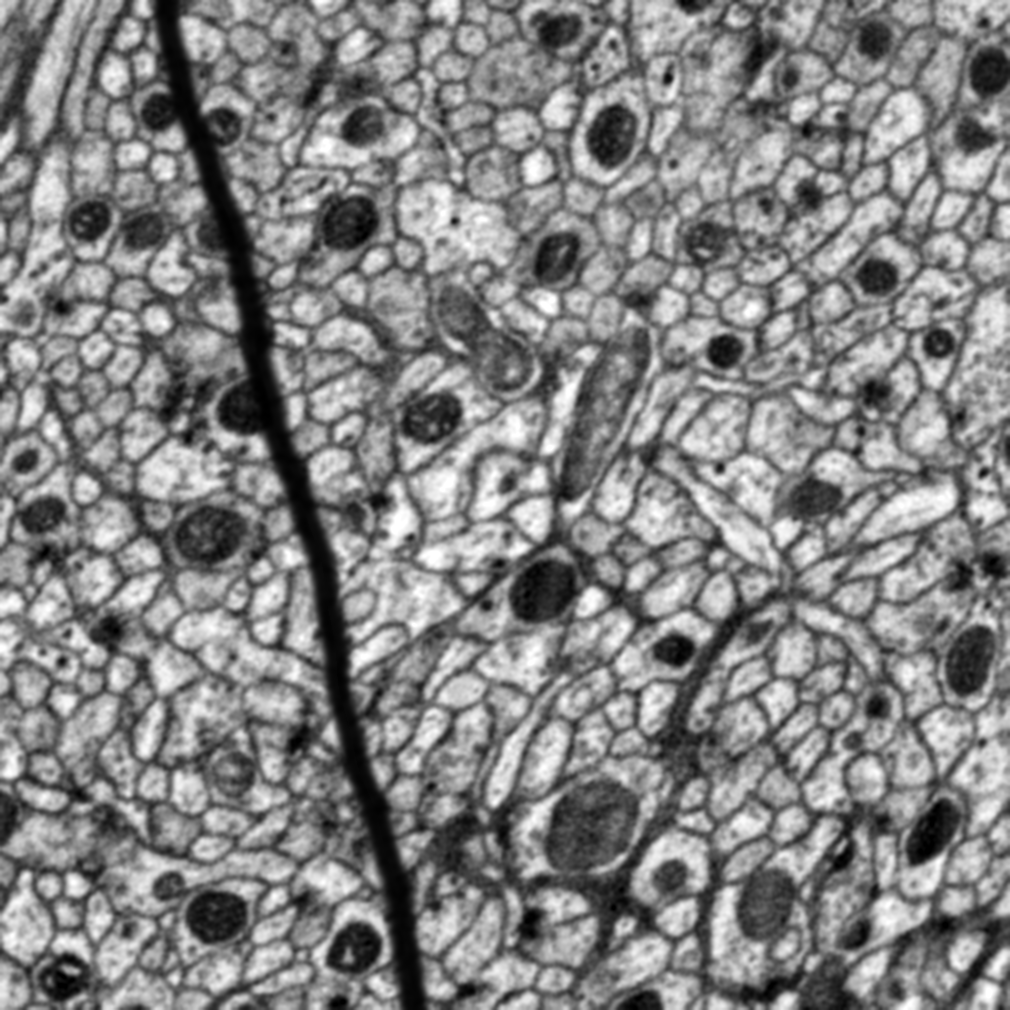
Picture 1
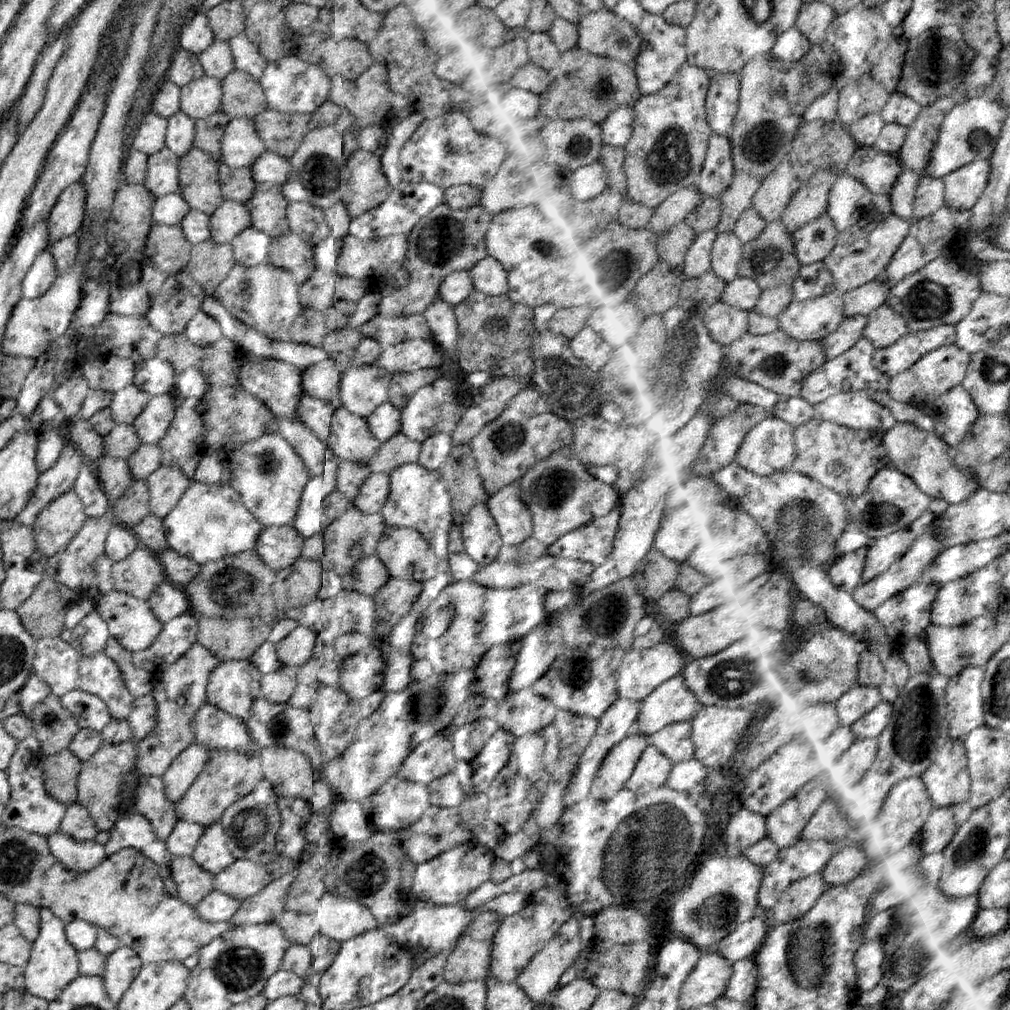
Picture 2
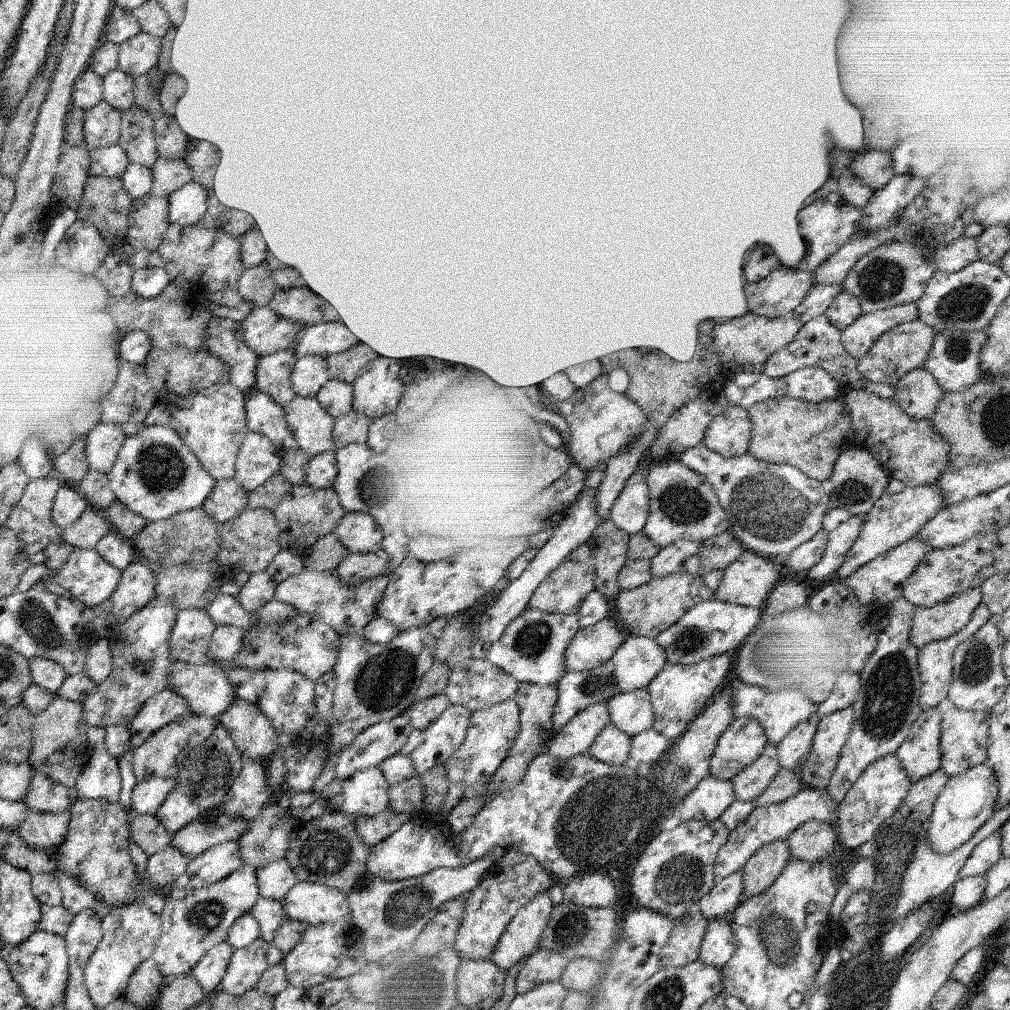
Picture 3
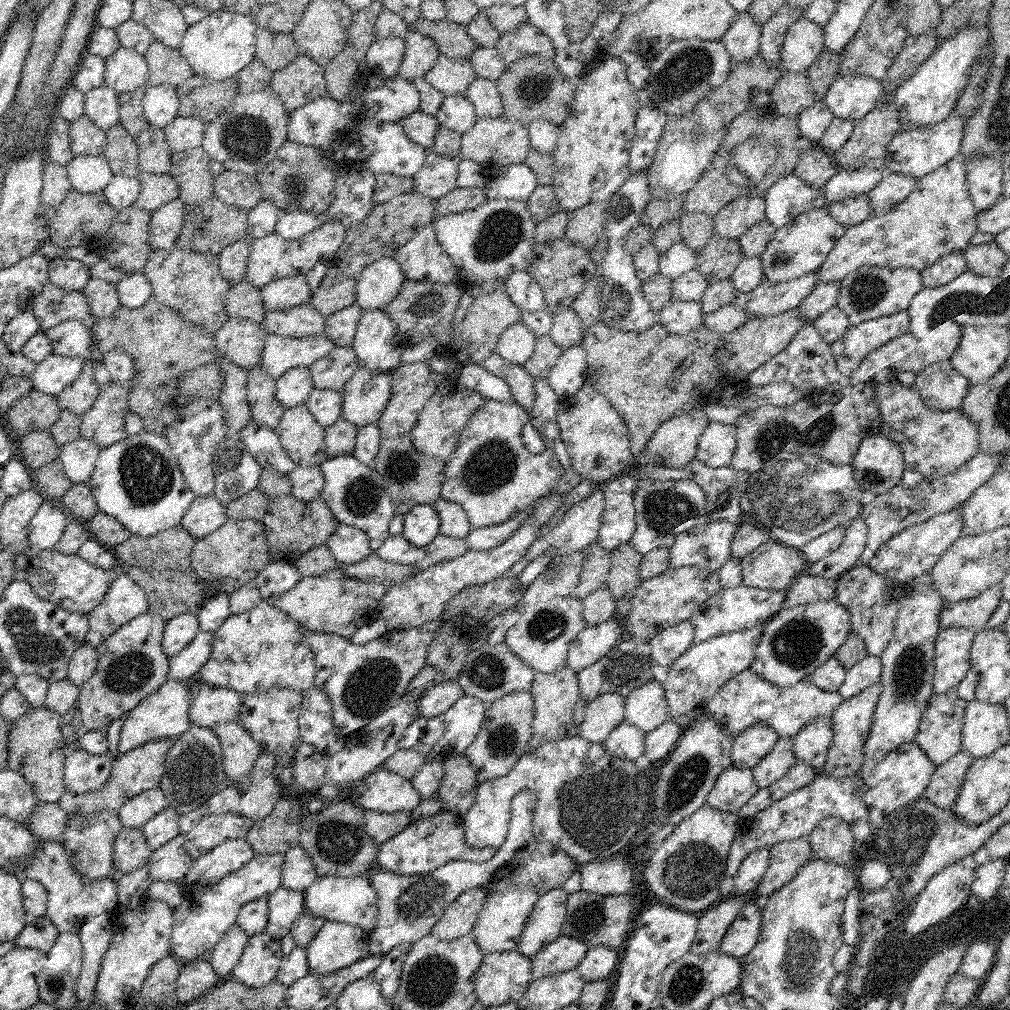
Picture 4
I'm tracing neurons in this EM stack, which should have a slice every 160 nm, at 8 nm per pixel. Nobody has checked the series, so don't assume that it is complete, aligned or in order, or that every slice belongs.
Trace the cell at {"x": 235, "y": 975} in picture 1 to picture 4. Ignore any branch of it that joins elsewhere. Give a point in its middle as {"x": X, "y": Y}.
{"x": 227, "y": 954}

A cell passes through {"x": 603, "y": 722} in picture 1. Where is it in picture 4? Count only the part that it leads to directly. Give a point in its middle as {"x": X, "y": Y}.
{"x": 628, "y": 741}

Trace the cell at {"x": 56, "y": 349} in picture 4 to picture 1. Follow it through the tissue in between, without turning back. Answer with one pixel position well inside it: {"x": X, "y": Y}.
{"x": 124, "y": 327}

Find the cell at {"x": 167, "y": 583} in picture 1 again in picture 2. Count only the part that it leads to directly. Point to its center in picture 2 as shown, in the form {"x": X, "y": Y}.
{"x": 183, "y": 688}

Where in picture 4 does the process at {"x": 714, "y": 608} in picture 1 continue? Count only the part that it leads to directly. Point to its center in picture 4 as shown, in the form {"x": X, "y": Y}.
{"x": 774, "y": 566}

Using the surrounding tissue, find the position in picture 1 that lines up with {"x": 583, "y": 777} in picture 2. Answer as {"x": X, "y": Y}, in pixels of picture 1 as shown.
{"x": 520, "y": 753}

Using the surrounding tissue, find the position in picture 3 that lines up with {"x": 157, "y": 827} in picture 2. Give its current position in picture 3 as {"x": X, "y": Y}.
{"x": 117, "y": 780}

